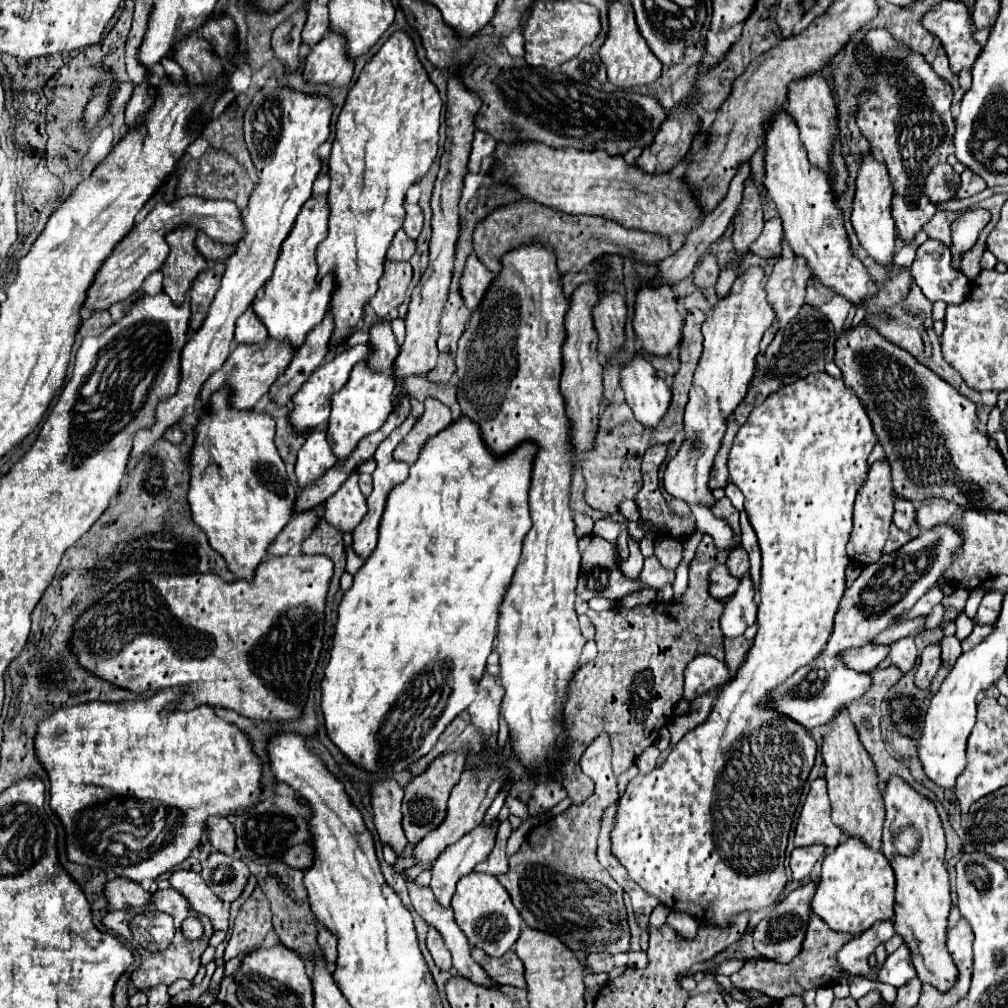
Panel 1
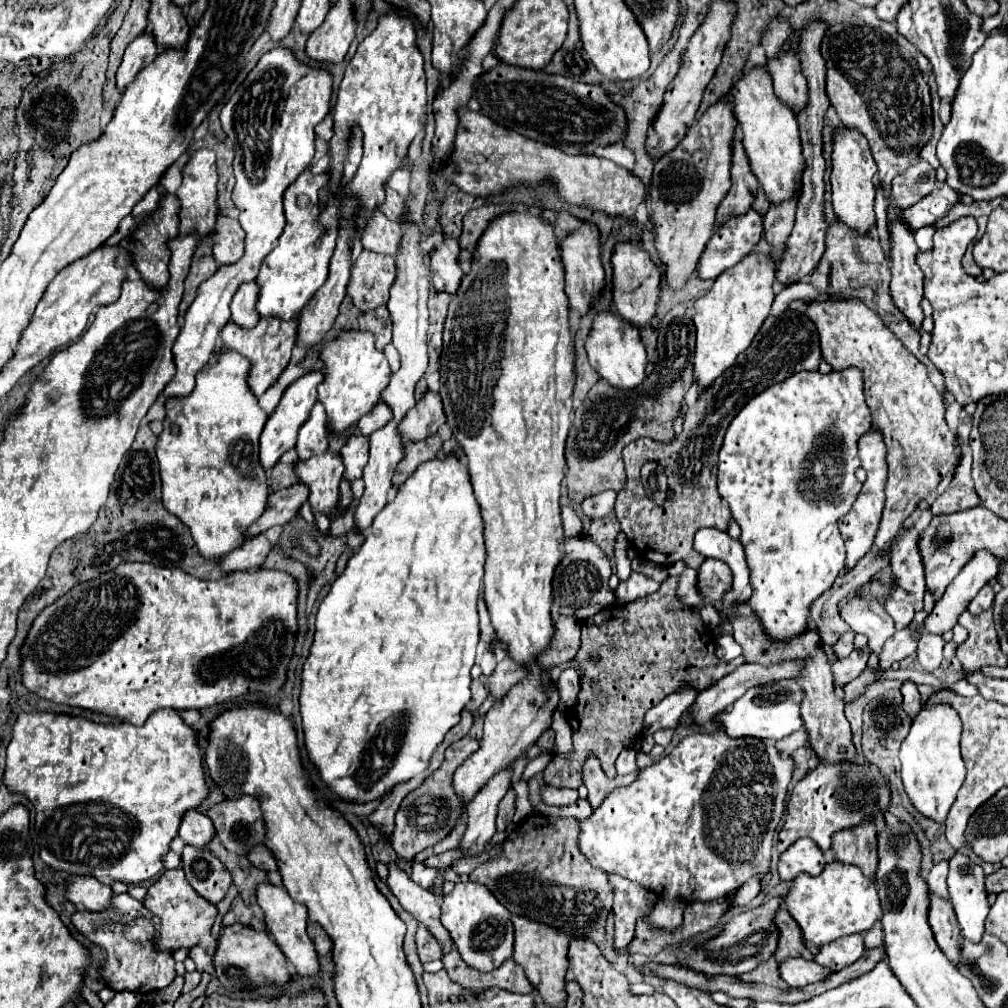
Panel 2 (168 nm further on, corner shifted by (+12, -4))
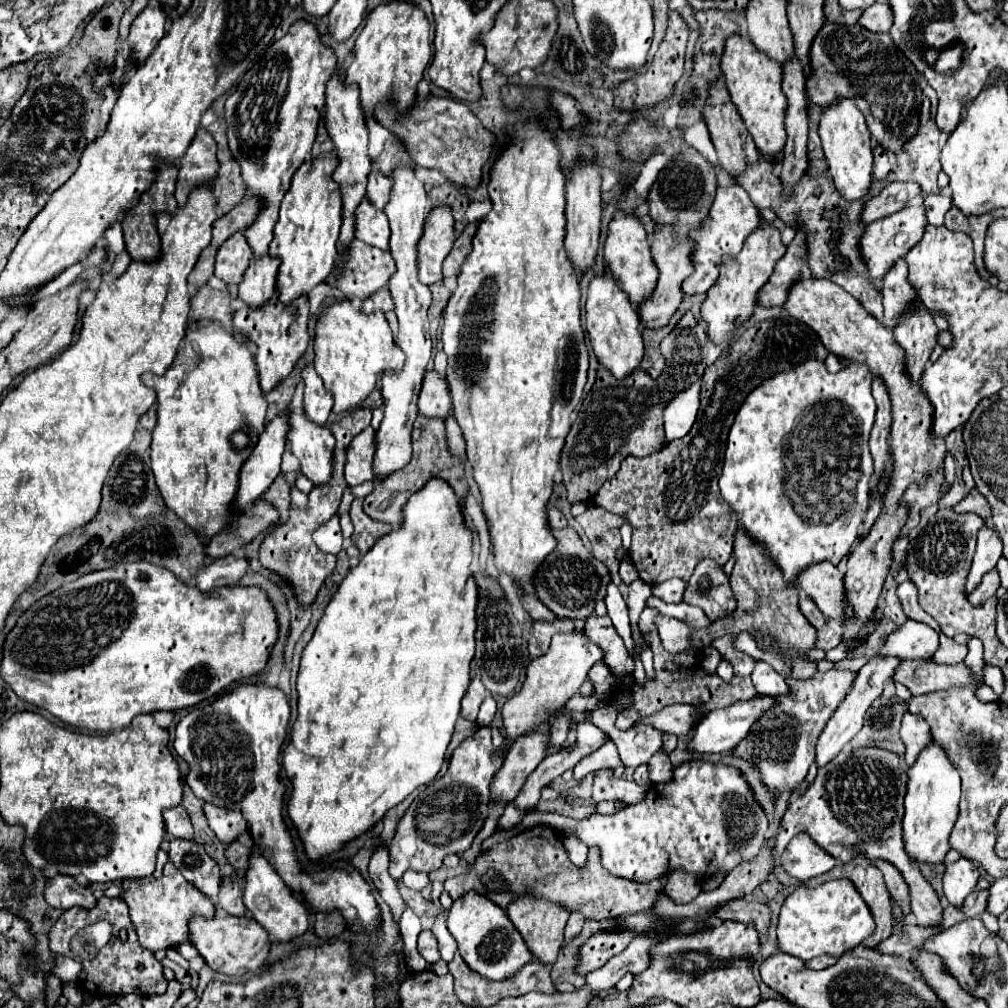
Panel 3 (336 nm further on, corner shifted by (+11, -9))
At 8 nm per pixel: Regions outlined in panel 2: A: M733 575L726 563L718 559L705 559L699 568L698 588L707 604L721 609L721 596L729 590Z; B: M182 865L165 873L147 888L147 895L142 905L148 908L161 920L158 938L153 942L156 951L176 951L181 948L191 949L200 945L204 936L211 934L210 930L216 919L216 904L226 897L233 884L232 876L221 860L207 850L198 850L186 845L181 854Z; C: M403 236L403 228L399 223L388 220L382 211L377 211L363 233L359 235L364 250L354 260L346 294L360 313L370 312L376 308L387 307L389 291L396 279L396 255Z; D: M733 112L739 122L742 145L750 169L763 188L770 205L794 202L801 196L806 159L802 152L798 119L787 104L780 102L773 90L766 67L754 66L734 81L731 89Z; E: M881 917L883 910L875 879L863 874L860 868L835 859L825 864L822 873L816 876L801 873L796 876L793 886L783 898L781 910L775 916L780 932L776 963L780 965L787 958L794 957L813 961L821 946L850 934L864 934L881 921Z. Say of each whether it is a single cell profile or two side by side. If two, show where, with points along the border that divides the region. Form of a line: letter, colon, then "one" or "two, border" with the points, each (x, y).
A: one
B: two, border (181, 867), (189, 885), (202, 898), (205, 898), (214, 905)
C: two, border (364, 249), (379, 253), (394, 257)
D: one
E: two, border (783, 905), (801, 929), (803, 939), (808, 944), (820, 947)

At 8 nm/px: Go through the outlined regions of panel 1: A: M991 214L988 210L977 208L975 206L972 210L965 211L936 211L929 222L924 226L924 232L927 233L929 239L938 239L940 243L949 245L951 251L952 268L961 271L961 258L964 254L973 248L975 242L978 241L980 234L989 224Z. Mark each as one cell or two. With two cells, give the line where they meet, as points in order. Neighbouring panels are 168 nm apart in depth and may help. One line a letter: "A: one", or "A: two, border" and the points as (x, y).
A: two, border (962, 212), (950, 224), (949, 245)

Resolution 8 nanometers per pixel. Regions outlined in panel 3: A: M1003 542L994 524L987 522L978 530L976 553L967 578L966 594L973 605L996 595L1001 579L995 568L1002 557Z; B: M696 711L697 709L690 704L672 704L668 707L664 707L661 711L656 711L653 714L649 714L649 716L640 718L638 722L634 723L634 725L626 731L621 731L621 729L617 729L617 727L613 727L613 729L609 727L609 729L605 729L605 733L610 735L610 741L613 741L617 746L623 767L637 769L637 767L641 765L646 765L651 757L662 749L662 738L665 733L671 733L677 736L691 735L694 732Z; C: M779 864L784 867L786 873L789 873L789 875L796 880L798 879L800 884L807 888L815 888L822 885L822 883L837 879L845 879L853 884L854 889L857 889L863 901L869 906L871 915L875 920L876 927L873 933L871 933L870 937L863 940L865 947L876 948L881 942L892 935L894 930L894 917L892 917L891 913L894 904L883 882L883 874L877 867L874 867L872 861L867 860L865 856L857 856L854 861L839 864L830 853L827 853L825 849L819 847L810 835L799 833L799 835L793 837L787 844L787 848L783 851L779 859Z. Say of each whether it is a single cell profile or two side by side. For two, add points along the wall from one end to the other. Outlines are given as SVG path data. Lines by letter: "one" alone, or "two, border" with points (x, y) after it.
A: two, border (994, 568), (991, 568), (974, 588), (967, 593)
B: two, border (632, 727), (640, 723), (649, 724), (664, 733)
C: two, border (839, 864), (833, 866), (827, 872), (811, 877), (801, 883)

